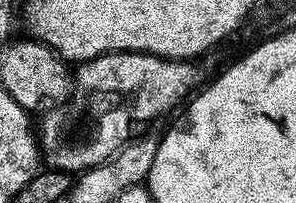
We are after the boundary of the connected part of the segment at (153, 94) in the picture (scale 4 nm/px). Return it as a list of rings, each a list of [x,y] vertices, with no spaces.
[[[109,52],[81,61],[72,76],[70,99],[41,117],[41,159],[51,169],[69,174],[103,164],[131,140],[137,124],[177,109],[195,91],[198,72],[194,66],[188,60],[165,60],[147,52]]]

